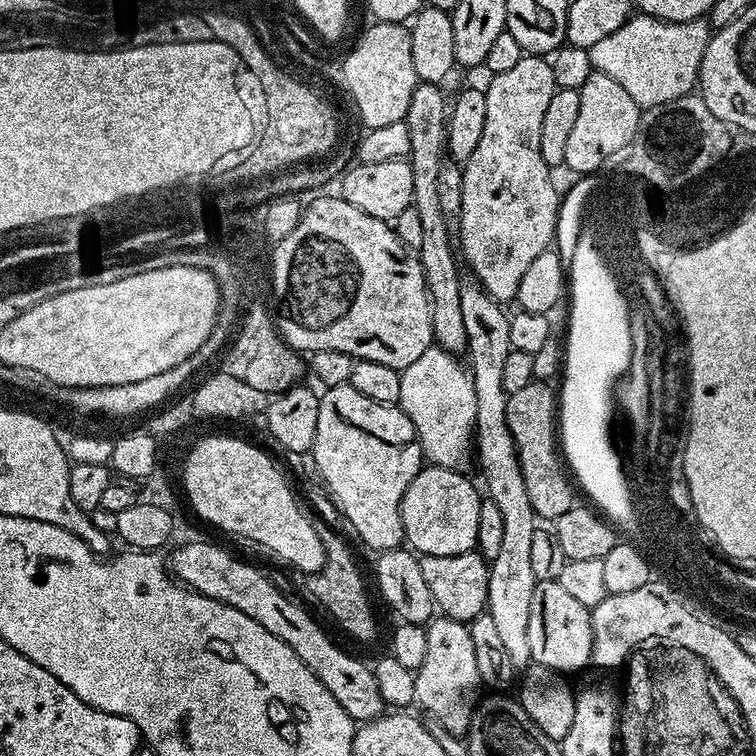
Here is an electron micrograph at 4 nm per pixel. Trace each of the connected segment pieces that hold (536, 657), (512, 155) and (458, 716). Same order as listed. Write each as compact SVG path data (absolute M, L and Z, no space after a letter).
M537 580L534 586L534 598L530 602L530 654L533 665L561 674L587 669L592 663L592 613L582 602L577 602L559 580Z
M525 54L511 70L505 70L502 74L492 76L489 81L488 88L486 87L484 92L484 97L486 98L486 126L482 126L482 138L478 138L478 146L474 149L474 154L470 154L470 158L463 161L462 164L464 169L464 193L462 194L462 206L458 217L458 223L460 223L458 252L462 257L463 263L464 260L468 263L468 268L472 271L469 273L494 299L501 302L512 302L515 301L518 294L518 286L522 282L522 274L526 274L526 269L530 267L530 262L534 262L534 258L538 258L538 254L549 251L556 235L556 220L559 218L562 196L560 192L556 193L556 188L552 185L554 172L542 158L540 139L542 138L542 118L546 115L546 105L550 103L550 98L554 98L557 87L554 82L554 70L551 63L543 56L533 56L531 54Z
M440 614L428 621L424 633L426 658L422 658L422 666L414 672L415 703L421 706L427 717L441 723L450 734L467 737L476 705L482 696L470 630L465 621Z

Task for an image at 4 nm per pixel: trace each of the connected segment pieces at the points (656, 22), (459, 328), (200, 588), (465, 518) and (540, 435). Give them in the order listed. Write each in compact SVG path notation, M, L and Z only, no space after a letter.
M636 14L625 24L618 26L614 34L602 38L602 42L594 42L588 53L595 71L614 78L614 82L618 82L618 86L622 86L622 90L626 90L626 94L630 94L630 98L634 98L634 102L639 104L641 109L653 108L666 102L674 102L674 98L689 95L697 87L702 54L708 45L709 35L710 25L704 18L690 22L670 22Z
M417 83L414 94L410 98L410 110L406 110L403 122L410 130L410 142L412 143L412 149L409 150L406 159L414 174L412 202L418 210L418 218L422 218L422 246L418 250L418 255L428 287L428 301L432 304L432 338L444 351L460 354L466 349L466 325L462 323L462 305L458 302L462 273L456 269L458 256L454 251L453 237L452 240L448 237L449 217L445 216L442 210L442 202L438 202L438 170L442 153L446 148L446 117L450 107L449 97L444 97L444 90L439 84Z
M192 540L167 553L166 567L185 588L206 598L214 598L226 606L234 606L234 610L242 610L242 614L246 614L246 618L254 618L262 630L270 630L274 638L282 638L282 642L286 642L286 646L290 646L290 650L294 650L300 661L319 678L322 686L338 698L338 706L342 706L352 720L372 720L385 711L386 705L375 682L373 669L368 664L364 665L358 657L351 656L346 649L339 648L302 605L295 604L286 593L279 592L272 585L271 578L263 576L254 565L239 560L234 553L216 544Z
M435 466L421 467L419 474L406 486L406 494L400 503L400 513L402 514L402 526L404 527L404 539L407 547L420 556L453 556L454 554L466 554L476 548L476 539L478 538L478 510L482 499L481 493L476 493L476 488L463 476L463 471L455 468L438 468Z
M533 379L530 386L518 390L506 402L506 422L516 443L522 478L526 478L526 494L530 494L530 506L544 522L554 522L574 507L573 481L558 451L558 396L552 387L551 383Z

